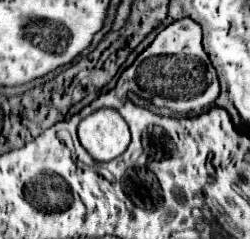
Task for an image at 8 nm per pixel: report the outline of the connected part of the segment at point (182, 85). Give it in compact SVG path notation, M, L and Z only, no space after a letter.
M182 18L168 24L148 48L154 48L154 56L138 68L138 80L134 80L134 88L138 88L138 92L134 92L136 96L158 108L170 108L182 114L196 110L196 98L218 98L218 76L202 48L202 30L194 20Z

